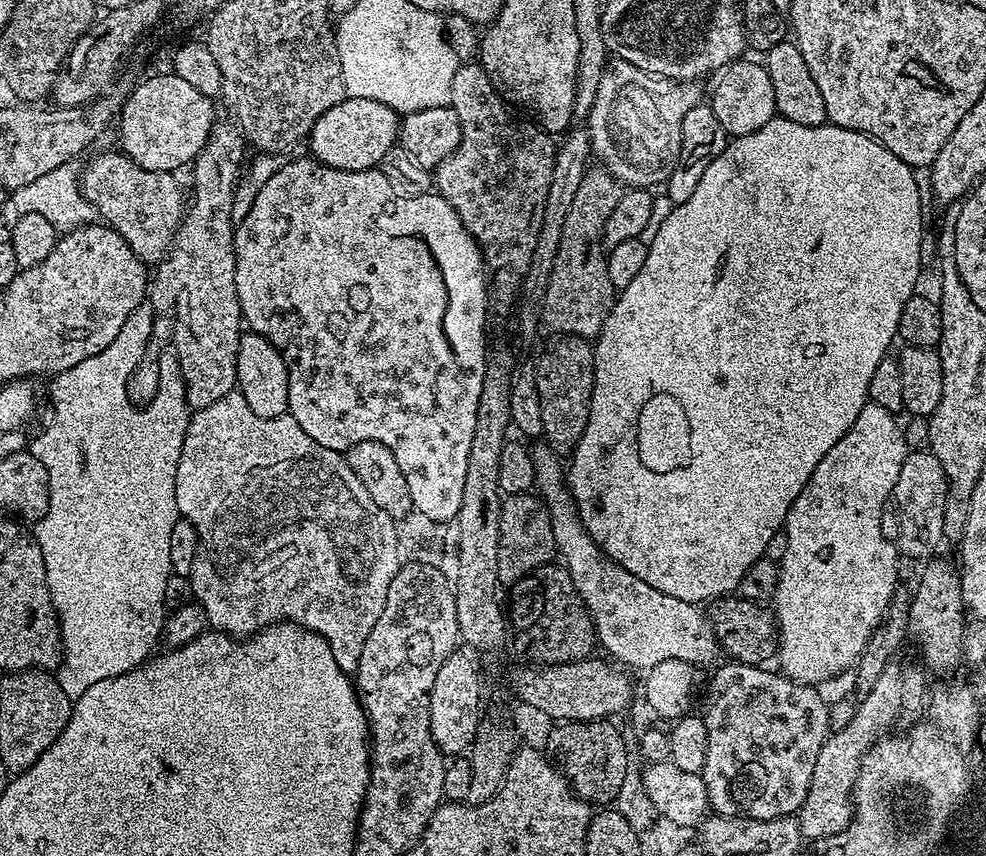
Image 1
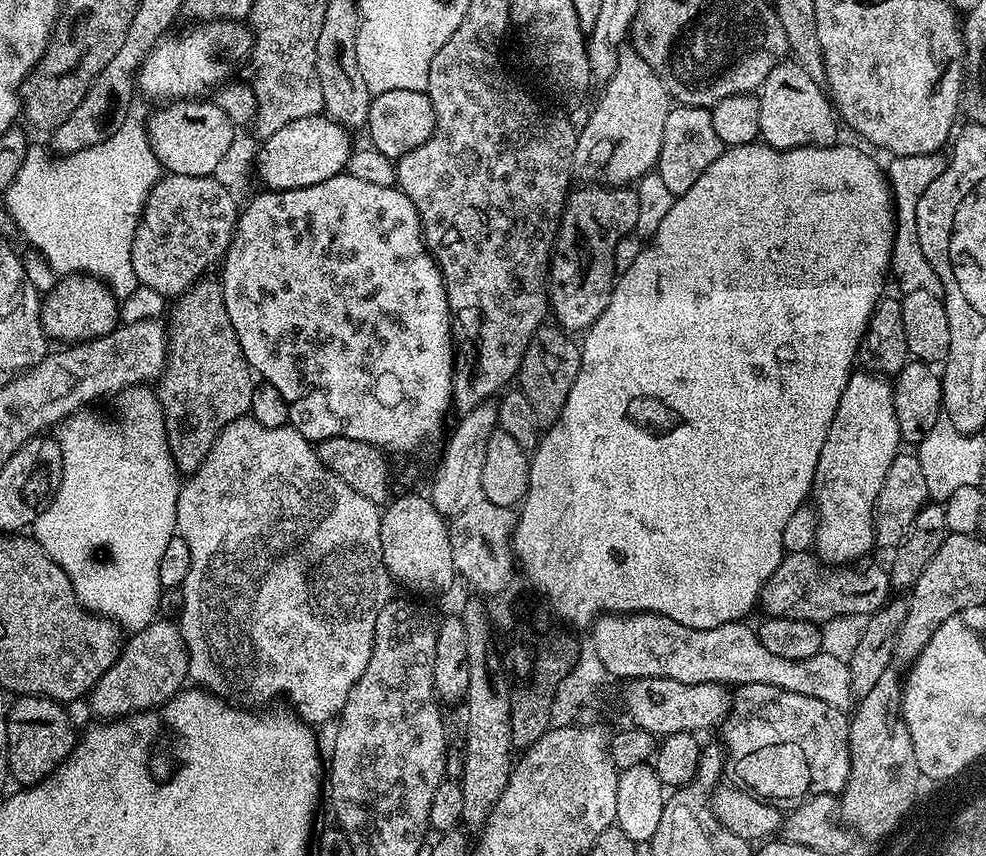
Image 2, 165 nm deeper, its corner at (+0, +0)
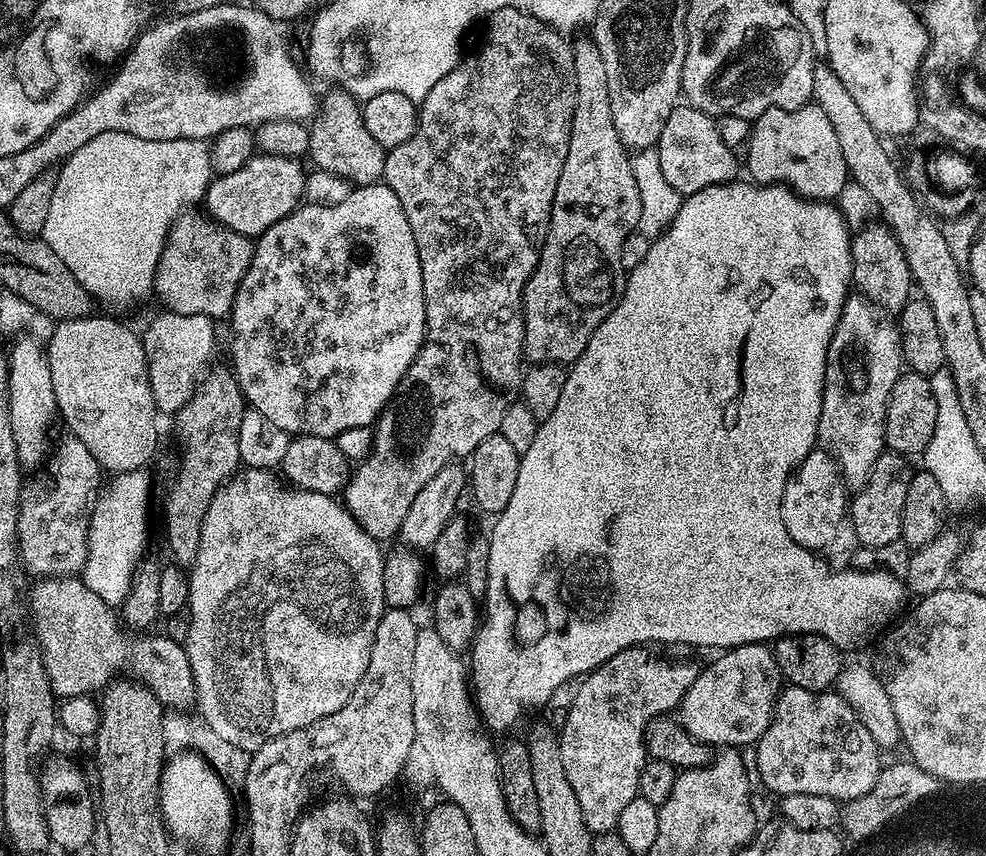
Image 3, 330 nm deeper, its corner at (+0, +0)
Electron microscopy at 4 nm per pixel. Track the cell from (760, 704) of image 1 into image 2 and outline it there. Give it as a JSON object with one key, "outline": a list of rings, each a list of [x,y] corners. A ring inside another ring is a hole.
{"outline":[[[741,684],[732,692],[732,706],[728,709],[728,715],[724,717],[722,731],[724,740],[722,747],[726,757],[726,768],[731,779],[741,788],[748,789],[753,796],[769,802],[781,802],[780,800],[792,800],[799,802],[806,800],[810,796],[818,794],[830,794],[836,796],[844,791],[848,775],[850,774],[850,746],[848,745],[848,726],[850,720],[841,709],[834,706],[826,706],[826,702],[818,698],[810,698],[807,694],[794,694],[794,690],[782,690],[778,686],[766,686],[765,684]]]}

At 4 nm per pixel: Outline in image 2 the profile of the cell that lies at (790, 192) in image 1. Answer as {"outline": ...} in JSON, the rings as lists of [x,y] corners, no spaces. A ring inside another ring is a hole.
{"outline":[[[757,142],[757,143],[754,143],[754,144],[743,144],[743,145],[742,145],[742,146],[734,146],[734,147],[733,147],[733,148],[729,148],[729,147],[725,147],[725,148],[724,148],[724,149],[723,149],[723,151],[721,151],[721,154],[720,154],[720,156],[719,156],[719,158],[718,158],[718,159],[716,159],[716,160],[715,160],[715,161],[714,161],[714,162],[710,162],[710,166],[706,166],[706,170],[705,170],[705,171],[704,171],[704,173],[703,173],[703,174],[702,174],[702,178],[698,178],[698,182],[694,182],[694,186],[690,186],[690,190],[686,190],[686,194],[682,194],[682,195],[681,195],[681,196],[677,196],[677,197],[675,197],[675,199],[673,199],[673,202],[672,202],[672,205],[671,205],[671,206],[670,206],[670,214],[666,214],[666,218],[662,218],[662,226],[658,226],[658,230],[657,230],[657,231],[656,231],[656,235],[655,235],[655,236],[653,236],[653,237],[651,237],[651,239],[649,239],[649,240],[648,240],[648,241],[647,241],[647,243],[645,243],[645,244],[644,244],[644,245],[643,245],[643,247],[641,247],[641,250],[640,250],[640,253],[639,253],[639,254],[638,254],[638,259],[636,259],[636,260],[635,260],[635,262],[634,262],[634,263],[633,263],[633,264],[631,264],[631,265],[630,265],[630,270],[626,270],[626,271],[625,271],[625,272],[622,272],[622,273],[619,273],[619,275],[617,275],[617,278],[616,278],[616,285],[615,285],[615,286],[614,286],[614,287],[612,287],[612,297],[611,297],[611,298],[610,298],[610,302],[609,302],[609,303],[608,303],[608,305],[607,305],[607,306],[606,306],[606,310],[602,310],[602,314],[601,314],[601,315],[600,315],[600,317],[598,317],[598,319],[597,319],[597,320],[596,320],[596,321],[594,321],[594,323],[593,323],[593,324],[592,324],[592,327],[591,327],[591,328],[589,328],[589,329],[587,329],[587,331],[585,331],[585,332],[584,332],[584,333],[583,333],[583,336],[582,336],[582,343],[581,343],[581,344],[580,344],[580,369],[579,369],[579,370],[578,370],[578,378],[574,378],[574,386],[570,386],[570,394],[569,394],[569,395],[568,395],[568,396],[567,396],[567,398],[566,398],[566,406],[562,406],[562,414],[558,414],[558,418],[557,418],[557,419],[556,419],[556,421],[555,421],[555,422],[553,422],[553,423],[552,423],[552,424],[551,424],[551,425],[550,425],[550,427],[549,427],[549,428],[547,428],[547,430],[546,430],[546,431],[545,431],[545,432],[544,432],[544,433],[543,433],[543,435],[541,435],[541,436],[540,436],[540,437],[539,437],[539,440],[538,440],[538,443],[537,443],[537,445],[536,445],[536,447],[535,447],[535,449],[534,449],[534,451],[533,451],[533,452],[532,452],[532,453],[531,453],[531,456],[530,456],[530,482],[529,482],[529,483],[528,483],[528,489],[527,489],[527,490],[526,490],[526,494],[525,494],[525,495],[524,495],[524,502],[523,502],[523,504],[521,504],[521,505],[519,505],[519,508],[518,508],[518,515],[517,515],[517,518],[516,518],[516,528],[515,528],[515,530],[514,530],[514,531],[512,531],[512,551],[513,551],[513,553],[514,553],[514,556],[515,556],[515,559],[516,559],[516,560],[517,560],[517,561],[518,561],[518,564],[519,564],[519,567],[520,567],[520,564],[521,564],[521,566],[522,566],[522,567],[521,567],[521,569],[522,569],[522,572],[523,572],[523,574],[530,574],[530,575],[531,575],[531,576],[532,576],[532,581],[534,581],[534,583],[536,583],[536,584],[540,584],[540,588],[541,588],[541,589],[542,589],[542,591],[543,591],[543,592],[549,592],[549,593],[550,593],[550,599],[551,599],[551,600],[552,600],[552,604],[556,604],[556,608],[557,608],[557,609],[558,609],[558,614],[559,614],[559,615],[561,615],[561,616],[568,616],[568,620],[572,620],[572,621],[574,621],[574,622],[575,622],[575,623],[576,623],[576,624],[587,624],[587,625],[588,625],[588,626],[589,626],[589,627],[590,627],[590,628],[591,628],[591,627],[592,627],[592,625],[593,625],[593,624],[595,624],[595,622],[596,622],[596,619],[597,619],[597,618],[599,618],[599,616],[603,616],[603,615],[605,615],[605,614],[627,614],[627,613],[629,613],[629,612],[657,612],[657,613],[658,613],[658,614],[662,614],[662,615],[663,615],[663,616],[665,616],[665,617],[666,617],[666,618],[674,618],[674,622],[682,622],[682,626],[690,626],[690,627],[691,627],[691,628],[697,628],[697,629],[698,629],[698,630],[710,630],[710,629],[711,629],[711,628],[713,628],[713,627],[714,627],[714,626],[722,626],[722,625],[723,625],[723,624],[735,624],[735,623],[737,623],[737,622],[740,622],[740,621],[743,621],[743,620],[744,620],[744,619],[745,619],[745,617],[744,617],[744,615],[746,615],[746,614],[747,614],[747,612],[748,612],[748,611],[750,611],[750,610],[751,610],[751,608],[752,608],[752,607],[753,607],[753,608],[754,608],[754,609],[755,609],[755,608],[756,608],[756,607],[757,607],[757,604],[758,604],[758,601],[759,601],[759,599],[760,599],[760,591],[762,591],[762,589],[763,589],[763,584],[764,584],[764,583],[765,583],[765,582],[767,582],[767,579],[768,579],[768,578],[770,578],[770,576],[771,576],[771,575],[772,575],[772,574],[774,574],[774,572],[775,572],[775,571],[776,571],[776,570],[778,570],[778,566],[779,566],[779,564],[780,564],[780,563],[781,563],[781,562],[782,562],[782,560],[783,560],[783,558],[784,558],[784,556],[785,556],[785,550],[784,550],[784,547],[783,547],[783,546],[782,546],[782,533],[784,533],[784,532],[785,532],[785,530],[786,530],[786,522],[790,522],[790,514],[794,514],[794,510],[798,510],[798,509],[799,509],[799,508],[800,508],[800,507],[802,507],[802,505],[803,505],[803,504],[804,504],[804,503],[805,503],[805,501],[807,501],[807,500],[808,500],[808,499],[809,499],[809,496],[810,496],[810,493],[811,493],[811,490],[812,490],[812,483],[813,483],[813,482],[814,482],[814,474],[815,474],[815,473],[816,473],[816,471],[817,471],[817,470],[818,470],[818,454],[822,454],[822,442],[826,442],[826,434],[827,434],[827,433],[828,433],[828,431],[829,431],[829,430],[830,430],[830,422],[834,422],[834,414],[835,414],[835,413],[836,413],[836,411],[837,411],[837,410],[838,410],[838,402],[839,402],[839,400],[841,400],[841,398],[842,398],[842,390],[846,390],[846,382],[847,382],[847,381],[848,381],[848,379],[850,379],[850,378],[851,378],[851,377],[852,377],[852,374],[853,374],[853,371],[854,371],[854,369],[855,369],[855,368],[856,368],[856,367],[857,367],[857,364],[858,364],[858,353],[859,353],[859,351],[860,351],[860,343],[861,343],[861,342],[862,342],[862,338],[863,338],[863,337],[864,337],[864,331],[865,331],[865,330],[866,330],[866,326],[867,326],[867,325],[868,325],[868,319],[869,319],[869,318],[870,318],[870,314],[871,314],[871,313],[872,313],[872,311],[873,311],[873,310],[874,310],[874,306],[875,306],[875,305],[876,305],[876,304],[877,304],[877,303],[878,303],[878,302],[879,302],[879,301],[880,301],[880,298],[881,298],[881,296],[883,296],[883,295],[885,295],[885,292],[886,292],[886,288],[884,288],[884,271],[885,271],[885,274],[886,274],[886,273],[887,273],[887,272],[888,272],[888,271],[889,271],[889,268],[890,268],[890,265],[891,265],[891,263],[892,263],[892,244],[893,244],[893,242],[895,242],[895,228],[896,228],[896,219],[895,219],[895,217],[894,217],[894,209],[893,209],[893,198],[892,198],[892,190],[891,190],[891,188],[890,188],[890,187],[889,187],[889,179],[888,179],[888,177],[887,177],[887,175],[886,175],[886,172],[885,172],[885,169],[884,169],[884,168],[883,168],[883,167],[881,167],[881,166],[880,166],[880,168],[879,168],[879,166],[878,166],[878,165],[876,165],[876,160],[875,160],[875,158],[874,158],[874,157],[872,157],[872,156],[867,156],[867,154],[866,154],[866,153],[864,153],[864,152],[863,152],[863,150],[862,150],[862,149],[860,149],[860,148],[855,148],[855,146],[854,146],[854,145],[852,145],[852,144],[843,144],[843,142],[837,142],[837,143],[835,143],[835,144],[830,144],[830,145],[828,145],[828,147],[826,147],[826,148],[815,148],[815,147],[814,147],[814,146],[806,146],[806,147],[805,147],[805,148],[771,148],[771,147],[770,147],[770,145],[768,145],[768,144],[766,144],[766,143],[763,143],[763,142]]]}

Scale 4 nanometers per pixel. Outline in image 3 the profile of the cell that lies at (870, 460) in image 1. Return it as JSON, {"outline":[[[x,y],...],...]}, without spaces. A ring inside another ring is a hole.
{"outline":[[[863,294],[849,295],[844,303],[834,338],[828,347],[826,378],[822,394],[822,418],[818,418],[818,440],[835,459],[840,475],[848,486],[864,484],[874,462],[878,462],[880,453],[886,448],[884,443],[886,410],[890,402],[890,394],[902,374],[900,329],[893,321],[891,324],[888,320],[891,319],[875,304],[870,303]]]}

